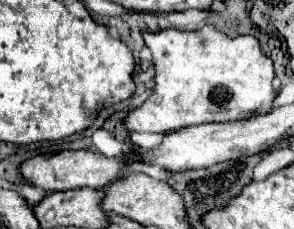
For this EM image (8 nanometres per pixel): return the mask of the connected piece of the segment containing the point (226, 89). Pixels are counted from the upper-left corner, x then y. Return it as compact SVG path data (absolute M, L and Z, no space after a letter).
M204 25L198 31L142 31L142 39L152 51L154 87L152 95L122 121L128 131L164 133L200 123L240 121L270 111L276 97L274 63L254 35L230 37L214 25Z

